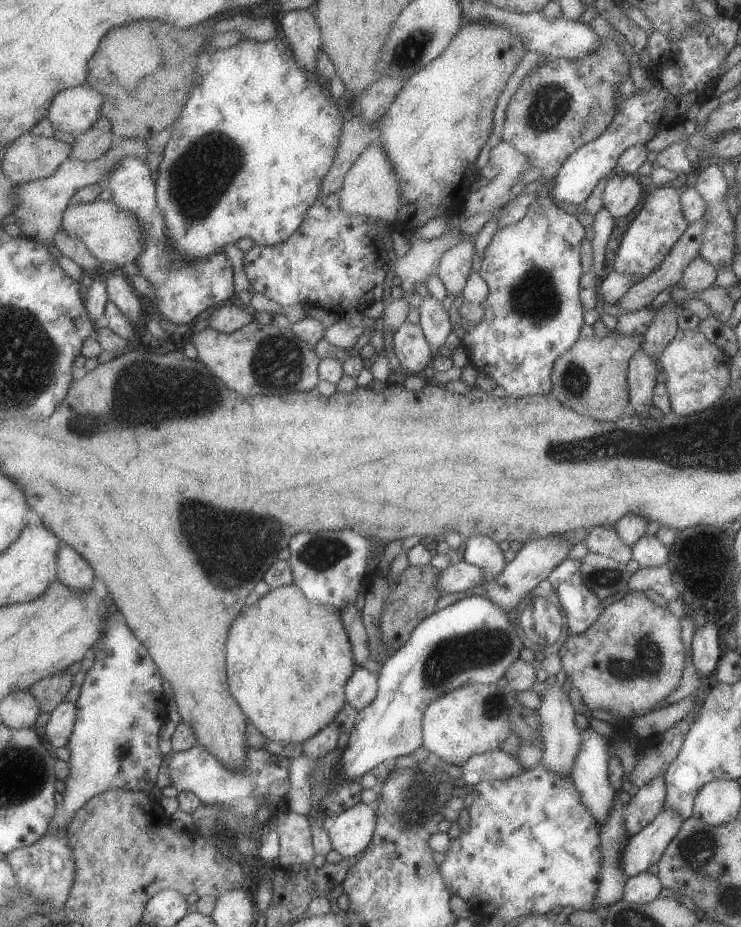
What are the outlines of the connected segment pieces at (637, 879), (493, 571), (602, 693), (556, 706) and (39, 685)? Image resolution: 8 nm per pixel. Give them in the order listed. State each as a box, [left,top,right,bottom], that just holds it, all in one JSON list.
[[621,871,661,905],[462,536,506,581],[558,591,685,728],[538,683,582,779],[27,668,73,714]]

